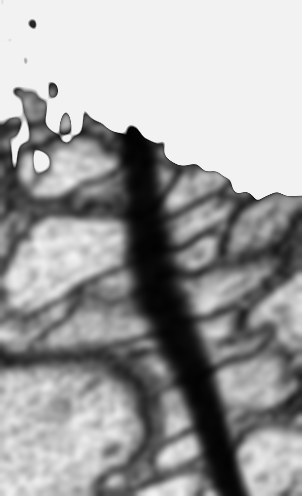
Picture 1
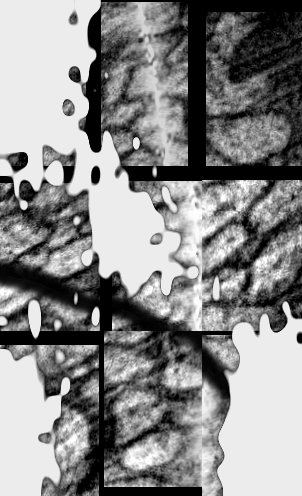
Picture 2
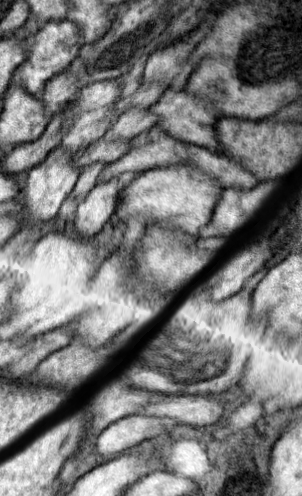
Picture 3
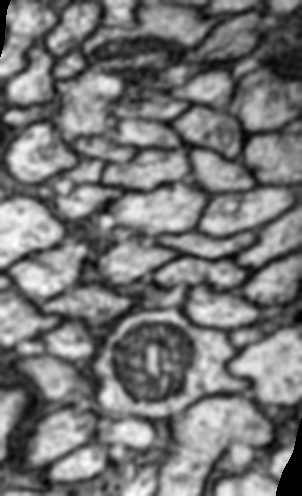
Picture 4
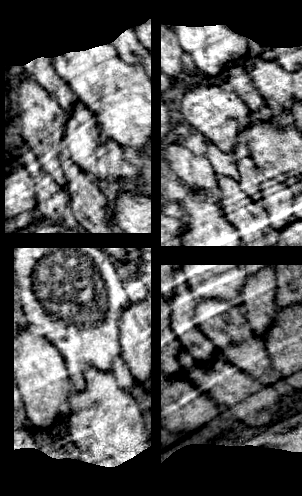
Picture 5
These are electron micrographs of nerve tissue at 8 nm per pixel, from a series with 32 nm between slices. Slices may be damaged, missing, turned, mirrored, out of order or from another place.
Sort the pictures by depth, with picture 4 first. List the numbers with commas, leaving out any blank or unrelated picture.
4, 5, 2, 3, 1

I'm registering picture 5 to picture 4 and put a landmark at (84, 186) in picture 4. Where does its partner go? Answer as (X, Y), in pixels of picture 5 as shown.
(202, 160)

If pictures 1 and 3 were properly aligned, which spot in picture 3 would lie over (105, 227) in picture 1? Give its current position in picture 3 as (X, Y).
(74, 249)

